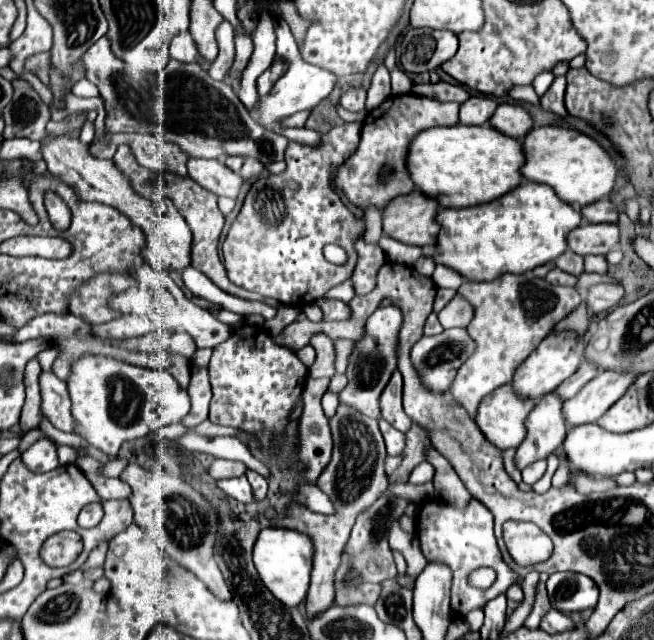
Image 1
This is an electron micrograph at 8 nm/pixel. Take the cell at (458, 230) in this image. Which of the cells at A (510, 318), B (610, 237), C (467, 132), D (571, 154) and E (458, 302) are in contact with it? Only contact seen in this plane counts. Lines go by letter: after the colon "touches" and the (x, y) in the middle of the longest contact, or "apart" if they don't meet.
A: touches (498, 277)
B: touches (569, 232)
C: touches (481, 203)
D: touches (553, 191)
E: apart

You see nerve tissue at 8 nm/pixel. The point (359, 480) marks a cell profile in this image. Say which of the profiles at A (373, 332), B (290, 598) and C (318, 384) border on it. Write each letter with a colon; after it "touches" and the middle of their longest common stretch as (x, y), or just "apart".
A: touches (378, 426)
B: touches (312, 553)
C: touches (331, 450)

